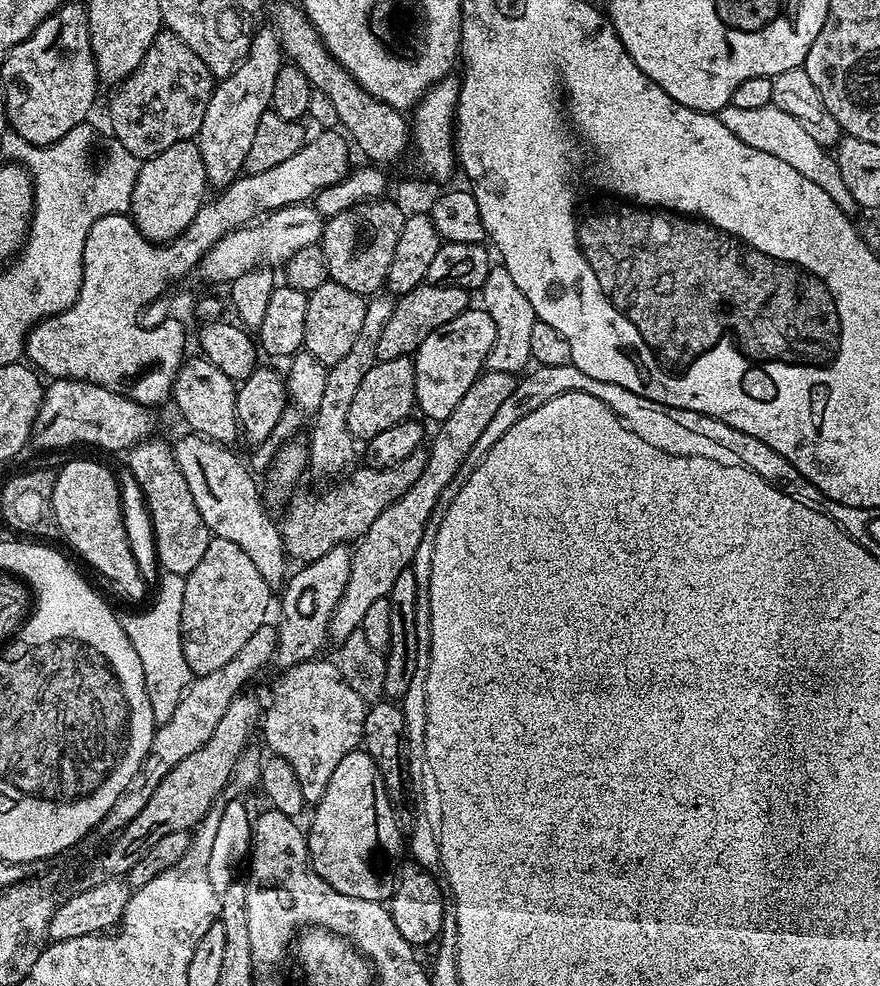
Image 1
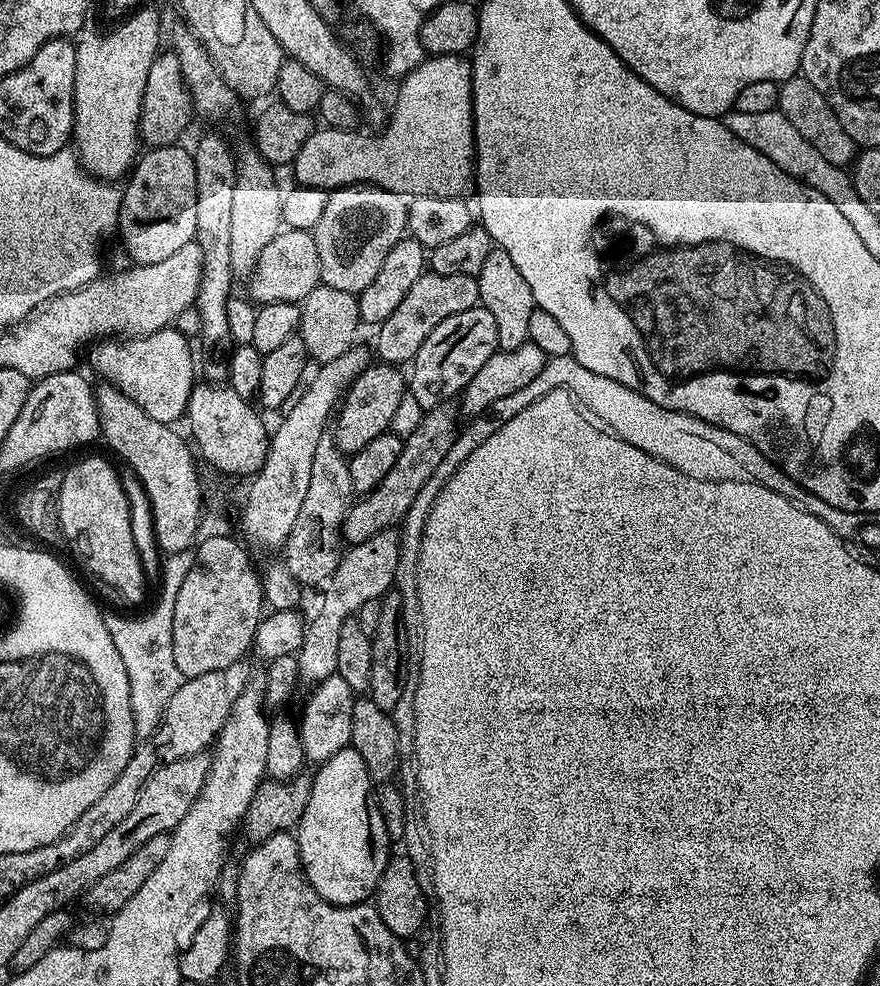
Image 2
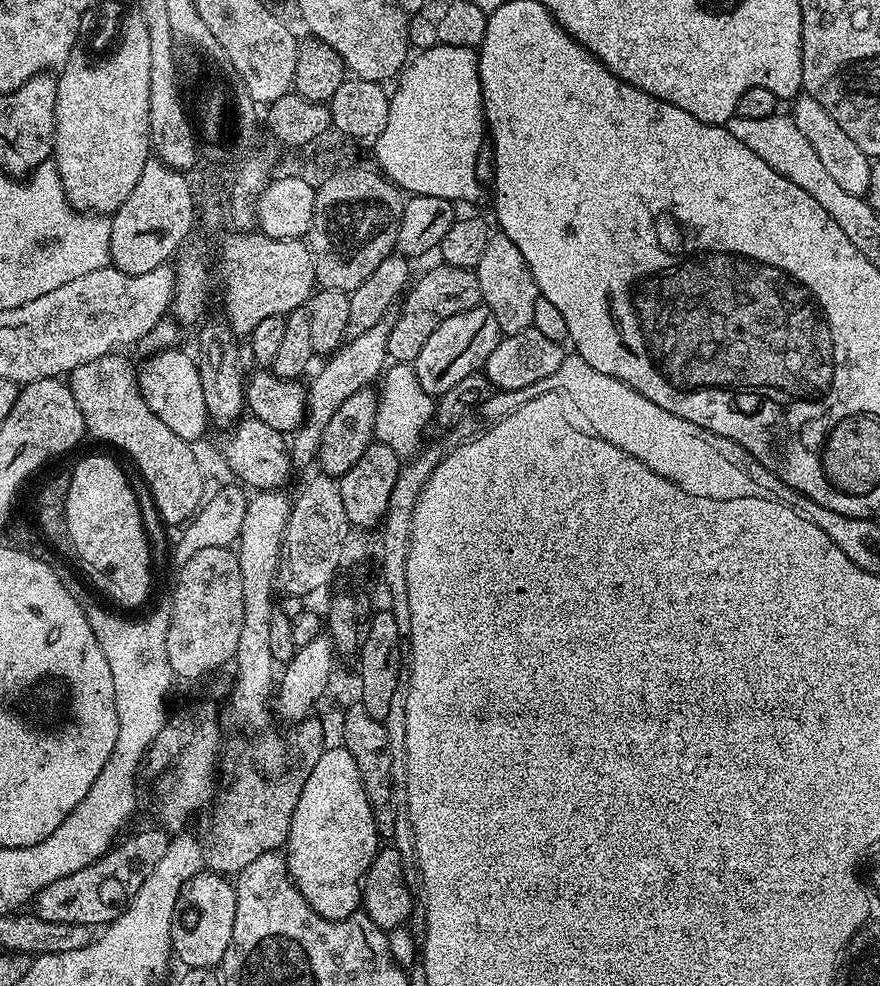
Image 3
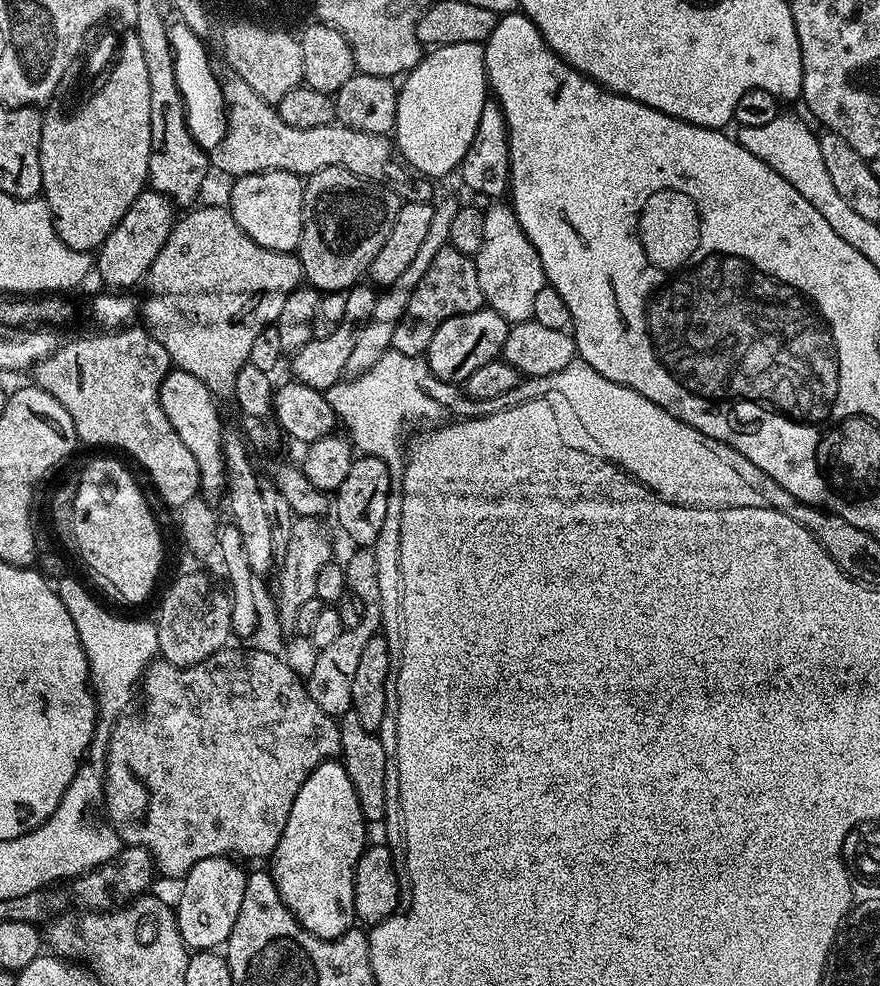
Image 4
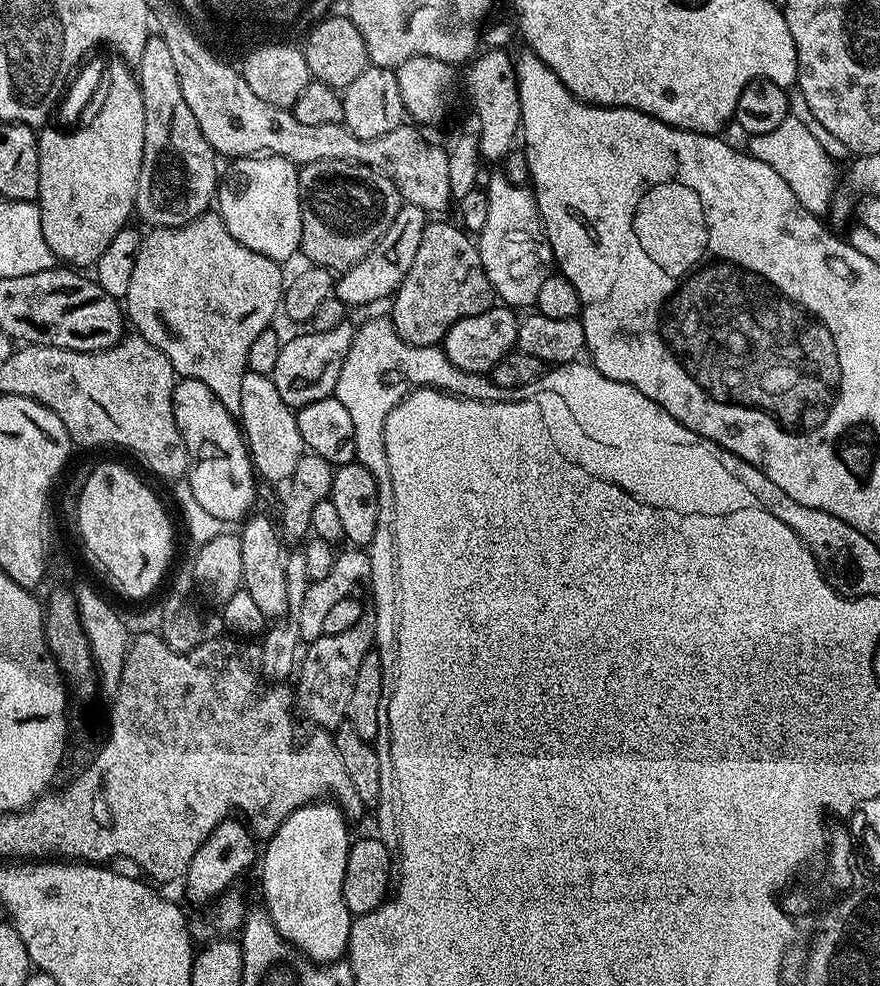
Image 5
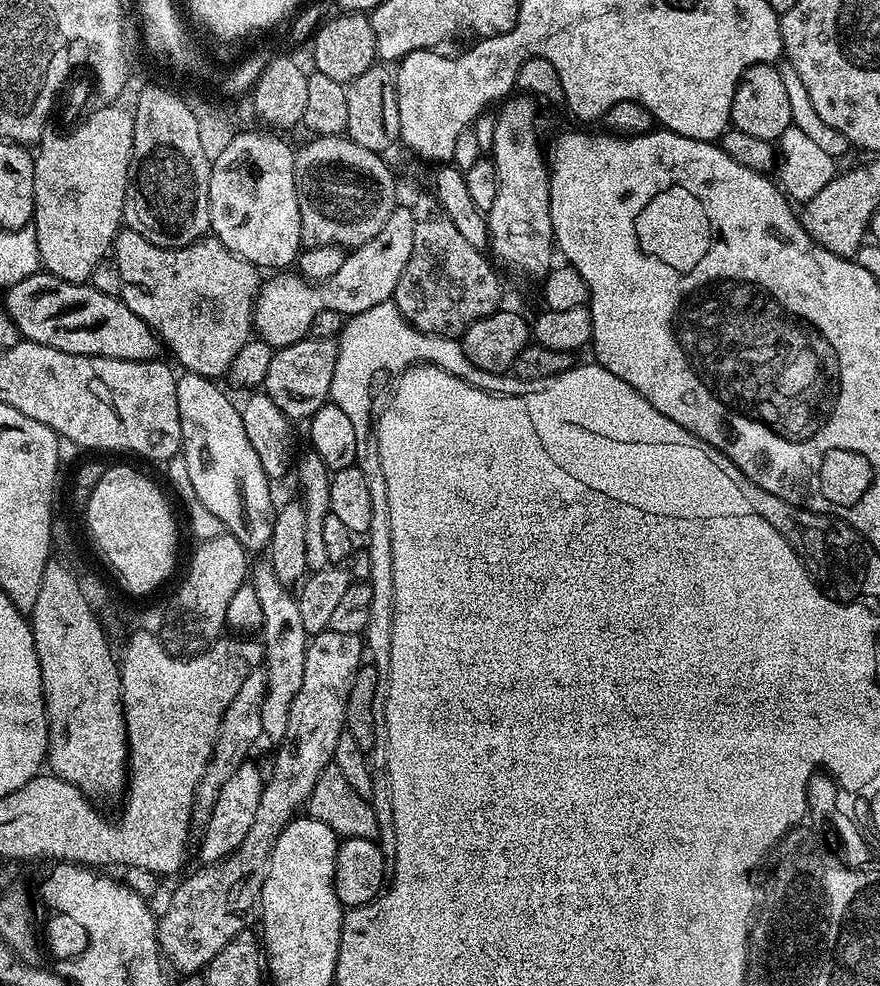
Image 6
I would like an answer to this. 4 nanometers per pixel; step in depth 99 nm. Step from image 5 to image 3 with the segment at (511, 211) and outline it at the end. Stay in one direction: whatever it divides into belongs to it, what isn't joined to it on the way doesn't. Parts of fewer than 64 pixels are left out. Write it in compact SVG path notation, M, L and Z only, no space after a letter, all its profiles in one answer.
M502 234L489 235L486 250L482 250L482 258L474 271L478 278L483 307L492 311L503 335L520 333L531 327L534 302L541 299L541 294L536 289L536 283L530 274L530 266L526 258L522 258L522 250L518 250L518 246L510 242L510 238Z

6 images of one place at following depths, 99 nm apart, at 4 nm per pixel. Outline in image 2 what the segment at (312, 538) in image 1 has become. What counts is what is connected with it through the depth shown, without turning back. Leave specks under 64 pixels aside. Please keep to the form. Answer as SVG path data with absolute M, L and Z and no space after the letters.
M455 403L439 404L427 409L421 416L424 417L413 428L411 425L407 429L403 437L402 454L398 454L394 467L388 471L386 478L382 478L382 482L378 482L374 490L363 493L344 516L342 536L349 545L361 544L374 538L374 534L395 529L403 521L410 506L414 506L414 498L418 498L422 486L430 482L430 474L434 474L434 469L442 463L442 458L446 458L450 446L457 443L458 408Z

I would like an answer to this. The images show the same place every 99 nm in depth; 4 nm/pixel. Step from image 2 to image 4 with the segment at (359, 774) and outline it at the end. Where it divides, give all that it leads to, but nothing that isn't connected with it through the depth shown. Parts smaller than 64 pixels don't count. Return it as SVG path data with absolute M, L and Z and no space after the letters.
M339 759L323 760L306 778L306 782L302 782L302 790L298 790L298 798L294 798L294 806L290 806L286 830L282 830L282 838L270 857L272 880L282 902L303 928L323 940L333 940L346 934L356 920L354 874L358 858L366 847L364 828L366 821L358 806L358 794L354 794L350 774L346 774Z

